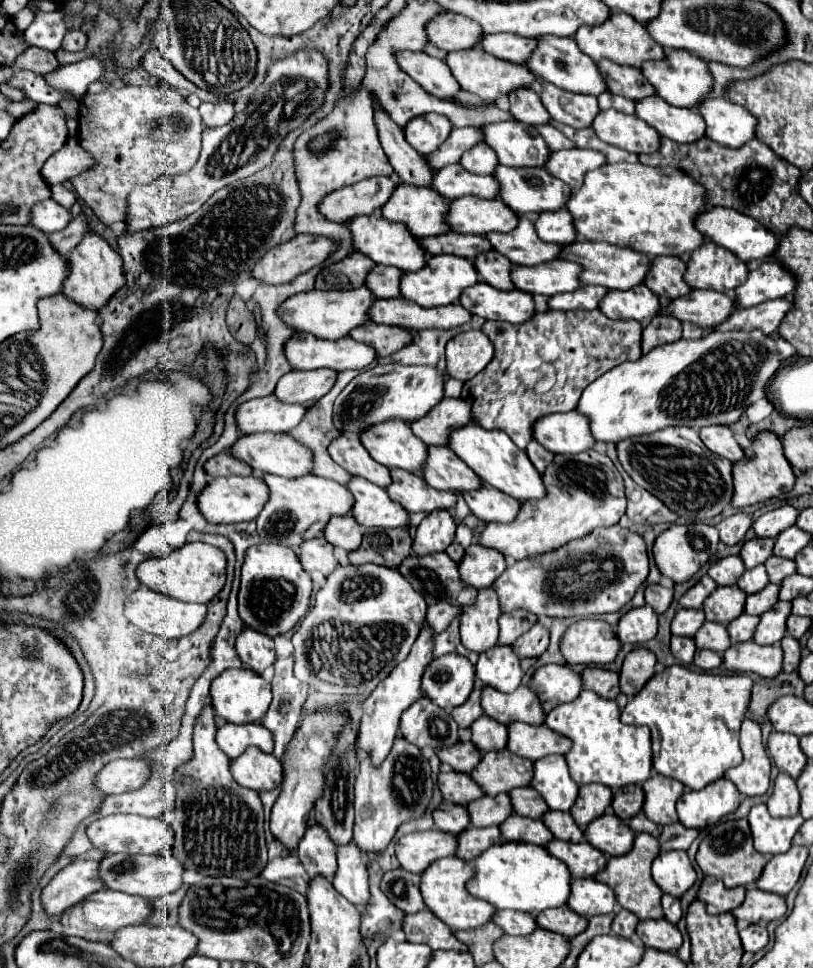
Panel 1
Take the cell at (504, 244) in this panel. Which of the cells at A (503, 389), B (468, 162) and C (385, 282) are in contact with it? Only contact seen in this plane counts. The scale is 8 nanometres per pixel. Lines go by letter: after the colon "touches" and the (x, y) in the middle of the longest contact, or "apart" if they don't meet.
A: apart
B: apart
C: apart

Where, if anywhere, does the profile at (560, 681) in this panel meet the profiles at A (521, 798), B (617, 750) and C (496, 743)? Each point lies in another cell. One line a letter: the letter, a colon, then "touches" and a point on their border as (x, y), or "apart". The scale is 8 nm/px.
A: apart
B: touches (565, 702)
C: apart

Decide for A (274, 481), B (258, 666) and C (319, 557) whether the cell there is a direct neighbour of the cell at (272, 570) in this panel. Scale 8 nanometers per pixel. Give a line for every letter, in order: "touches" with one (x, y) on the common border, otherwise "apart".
A: touches (280, 545)
B: touches (258, 632)
C: touches (299, 559)

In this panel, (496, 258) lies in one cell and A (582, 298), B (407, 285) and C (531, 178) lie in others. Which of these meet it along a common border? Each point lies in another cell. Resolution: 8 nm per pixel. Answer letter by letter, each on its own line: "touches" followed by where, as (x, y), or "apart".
A: apart
B: touches (476, 269)
C: apart

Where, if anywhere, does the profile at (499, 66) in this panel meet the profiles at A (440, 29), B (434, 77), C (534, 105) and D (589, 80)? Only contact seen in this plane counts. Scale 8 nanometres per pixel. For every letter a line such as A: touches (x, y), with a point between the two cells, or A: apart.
A: touches (463, 49)
B: touches (452, 73)
C: touches (521, 89)
D: touches (533, 72)

